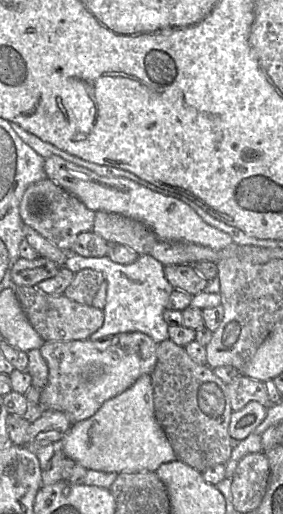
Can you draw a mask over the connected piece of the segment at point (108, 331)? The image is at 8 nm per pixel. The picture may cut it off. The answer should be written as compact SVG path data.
M69 254L64 267L73 273L82 269L94 269L101 272L107 282L103 325L91 334L90 340L96 341L128 332L144 333L156 343L169 339L169 324L164 320L163 313L175 288L165 277L165 266L150 254L139 255L134 263L128 265L115 263L107 256L83 257L78 254Z

